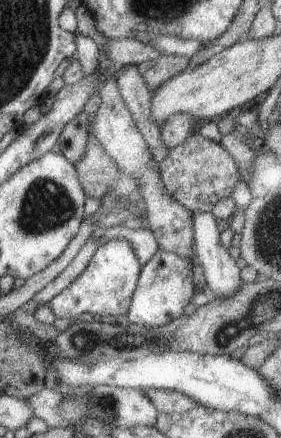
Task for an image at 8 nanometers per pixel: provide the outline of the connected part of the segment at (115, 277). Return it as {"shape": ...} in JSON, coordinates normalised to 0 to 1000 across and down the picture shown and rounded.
{"shape":[[[445,546],[370,550],[349,559],[310,612],[246,653],[181,678],[160,699],[174,699],[192,726],[270,728],[295,712],[406,726],[448,719],[502,610],[473,566]]]}

